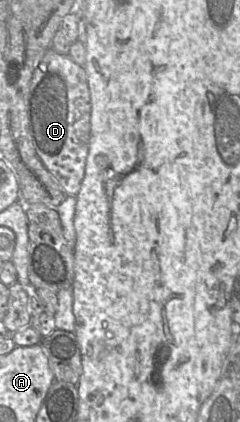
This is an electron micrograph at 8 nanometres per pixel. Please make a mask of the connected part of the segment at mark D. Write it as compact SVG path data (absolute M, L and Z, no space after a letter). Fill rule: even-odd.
M48 49L30 84L29 119L37 154L67 196L76 197L90 150L91 93L85 67Z

